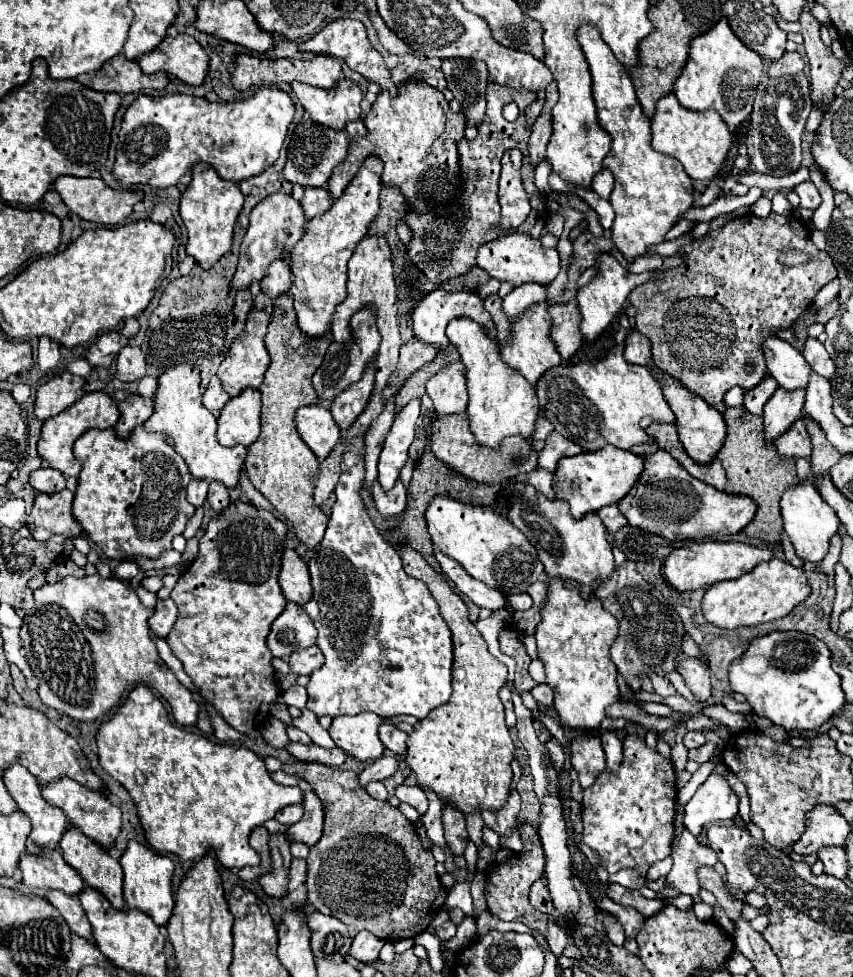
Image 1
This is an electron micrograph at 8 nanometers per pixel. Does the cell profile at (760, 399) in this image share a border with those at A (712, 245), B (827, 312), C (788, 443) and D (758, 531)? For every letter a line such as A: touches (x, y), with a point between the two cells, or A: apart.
A: touches (758, 384)
B: apart
C: apart
D: touches (751, 412)

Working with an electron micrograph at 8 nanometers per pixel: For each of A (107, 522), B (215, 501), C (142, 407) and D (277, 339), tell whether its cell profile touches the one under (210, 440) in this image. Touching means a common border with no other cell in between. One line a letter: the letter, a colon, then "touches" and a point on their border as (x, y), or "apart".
A: touches (170, 446)
B: touches (220, 482)
C: touches (151, 414)
D: touches (245, 458)

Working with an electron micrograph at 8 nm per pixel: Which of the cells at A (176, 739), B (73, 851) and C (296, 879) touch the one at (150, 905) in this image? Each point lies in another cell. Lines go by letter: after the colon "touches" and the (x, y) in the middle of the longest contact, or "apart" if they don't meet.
A: touches (155, 850)
B: touches (122, 883)
C: apart

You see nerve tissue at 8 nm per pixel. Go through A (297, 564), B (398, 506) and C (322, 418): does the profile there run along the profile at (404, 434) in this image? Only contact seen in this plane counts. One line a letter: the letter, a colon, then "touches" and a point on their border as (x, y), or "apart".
A: apart
B: touches (385, 490)
C: apart

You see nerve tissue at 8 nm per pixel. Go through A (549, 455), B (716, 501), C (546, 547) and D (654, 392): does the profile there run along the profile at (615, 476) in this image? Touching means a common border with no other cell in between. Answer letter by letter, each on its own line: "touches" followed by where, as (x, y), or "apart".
A: touches (565, 456)
B: touches (635, 482)
C: touches (570, 511)
D: touches (605, 446)

